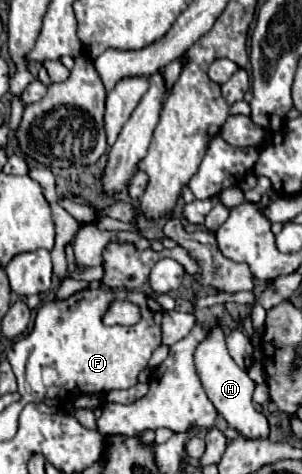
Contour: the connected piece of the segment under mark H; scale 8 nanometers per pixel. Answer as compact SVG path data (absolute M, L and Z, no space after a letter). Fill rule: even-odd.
M219 320L207 332L207 336L199 342L199 346L195 350L195 368L197 368L199 380L209 396L209 400L213 402L217 412L227 420L227 424L231 428L235 428L247 440L257 440L257 438L269 436L267 418L253 406L253 400L251 400L255 382L229 356L227 346L225 346L225 328L219 324Z

